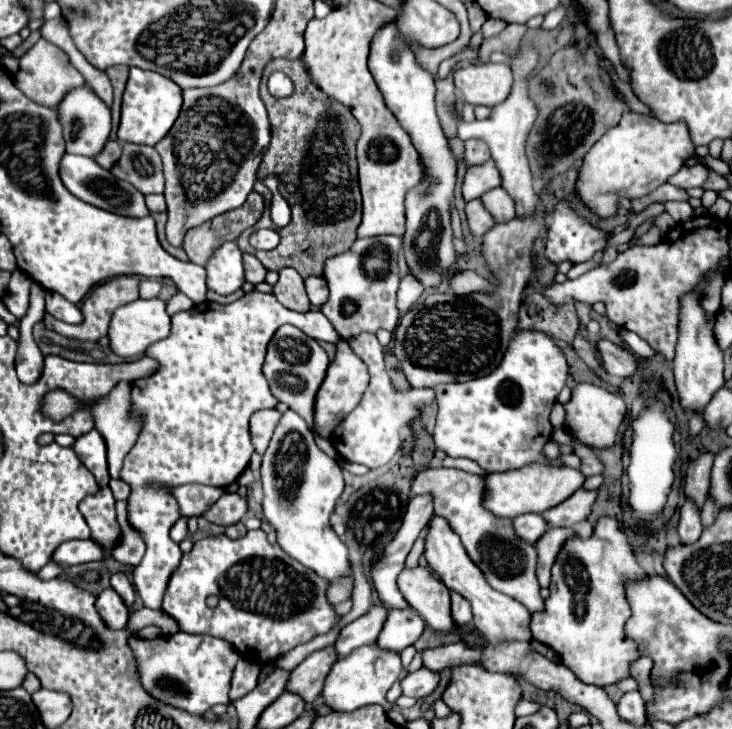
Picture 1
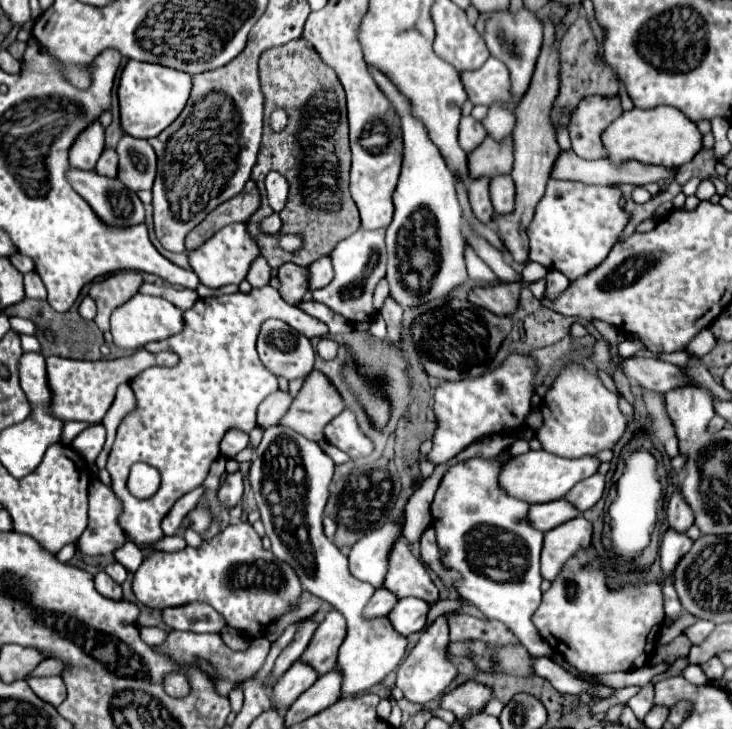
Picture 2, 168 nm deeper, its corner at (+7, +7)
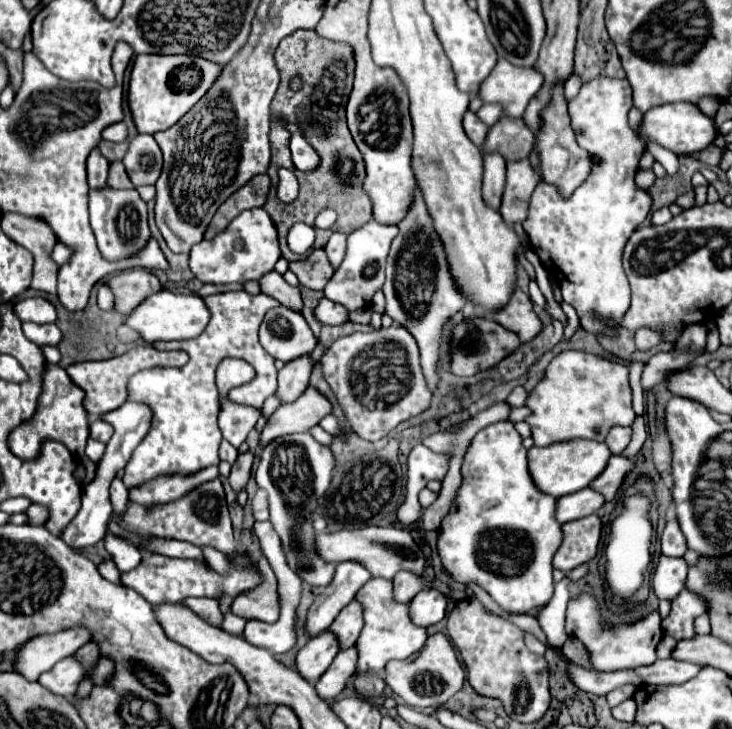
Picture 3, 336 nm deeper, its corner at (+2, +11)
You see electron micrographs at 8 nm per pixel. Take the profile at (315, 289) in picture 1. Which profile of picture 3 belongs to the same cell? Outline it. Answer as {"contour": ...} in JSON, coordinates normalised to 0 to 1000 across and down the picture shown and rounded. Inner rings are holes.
{"contour":[[[456,318],[454,324],[451,324],[451,329],[448,329],[448,335],[445,335],[445,348],[451,351],[451,359],[456,362],[456,368],[462,368],[464,365],[464,359],[467,359],[467,354],[470,354],[470,348],[473,348],[473,321],[467,321],[467,318]]]}

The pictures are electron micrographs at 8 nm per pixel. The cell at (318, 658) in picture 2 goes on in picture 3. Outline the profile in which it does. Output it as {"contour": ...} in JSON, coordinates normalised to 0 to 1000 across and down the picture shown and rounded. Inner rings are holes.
{"contour":[[[481,823],[456,850],[456,856],[451,859],[451,864],[456,864],[456,870],[464,878],[464,889],[478,889],[486,883],[492,867],[497,859],[497,848],[495,848],[495,829],[489,829],[489,823]]]}

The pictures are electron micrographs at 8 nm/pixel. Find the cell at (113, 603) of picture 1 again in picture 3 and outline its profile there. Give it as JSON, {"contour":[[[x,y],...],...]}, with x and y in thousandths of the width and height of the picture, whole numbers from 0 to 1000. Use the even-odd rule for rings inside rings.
{"contour":[[[142,768],[137,776],[134,776],[134,785],[148,796],[148,798],[156,798],[156,801],[164,801],[164,785],[158,779],[158,774],[153,768]]]}

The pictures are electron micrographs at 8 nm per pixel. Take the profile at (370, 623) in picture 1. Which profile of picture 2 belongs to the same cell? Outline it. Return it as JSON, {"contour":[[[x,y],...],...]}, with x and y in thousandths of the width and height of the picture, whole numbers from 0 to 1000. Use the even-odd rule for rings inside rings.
{"contour":[[[518,807],[512,809],[512,815],[507,818],[507,823],[501,826],[496,845],[499,850],[512,850],[512,848],[523,848],[534,840],[534,834],[542,829],[542,818],[537,818],[537,812],[531,812],[529,807]]]}

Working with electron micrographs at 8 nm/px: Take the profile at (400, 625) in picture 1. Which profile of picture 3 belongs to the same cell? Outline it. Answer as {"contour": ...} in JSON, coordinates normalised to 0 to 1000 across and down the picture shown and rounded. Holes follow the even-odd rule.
{"contour":[[[587,807],[566,818],[566,823],[560,826],[560,845],[566,845],[566,853],[577,859],[598,856],[609,845],[609,829],[612,829],[609,818]]]}

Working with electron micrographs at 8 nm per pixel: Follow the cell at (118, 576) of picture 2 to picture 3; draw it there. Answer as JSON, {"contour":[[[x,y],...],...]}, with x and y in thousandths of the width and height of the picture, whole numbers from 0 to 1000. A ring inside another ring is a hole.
{"contour":[[[148,727],[145,735],[142,735],[142,749],[145,749],[148,760],[153,763],[158,779],[164,785],[175,785],[175,782],[180,782],[183,776],[191,774],[191,765],[194,765],[191,754],[175,738],[158,735]]]}

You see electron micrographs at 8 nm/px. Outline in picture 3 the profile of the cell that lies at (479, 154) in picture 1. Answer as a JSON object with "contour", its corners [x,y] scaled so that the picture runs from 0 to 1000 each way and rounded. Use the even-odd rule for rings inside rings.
{"contour":[[[642,151],[634,156],[634,178],[637,178],[637,187],[650,200],[658,200],[661,198],[664,184],[667,184],[667,173],[658,170],[658,165],[653,165],[653,159],[648,154],[642,154]]]}

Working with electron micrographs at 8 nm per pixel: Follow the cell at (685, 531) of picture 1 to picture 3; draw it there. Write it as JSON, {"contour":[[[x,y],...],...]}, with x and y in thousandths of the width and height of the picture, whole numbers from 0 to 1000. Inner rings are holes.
{"contour":[[[904,763],[891,790],[891,809],[899,818],[899,823],[918,826],[937,807],[937,787],[940,776],[934,765]]]}

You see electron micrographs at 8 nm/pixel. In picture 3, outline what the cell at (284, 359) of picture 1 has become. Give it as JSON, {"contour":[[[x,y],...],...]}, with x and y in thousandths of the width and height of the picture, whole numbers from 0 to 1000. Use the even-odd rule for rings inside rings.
{"contour":[[[385,420],[363,428],[355,447],[355,469],[372,491],[385,497],[423,486],[432,475],[432,464],[415,433]]]}

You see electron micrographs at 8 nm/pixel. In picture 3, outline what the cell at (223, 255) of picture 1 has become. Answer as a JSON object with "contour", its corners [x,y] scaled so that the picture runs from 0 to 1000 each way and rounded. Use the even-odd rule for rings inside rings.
{"contour":[[[361,285],[333,288],[306,318],[292,329],[276,329],[260,343],[260,370],[273,387],[287,390],[311,390],[311,387],[339,387],[355,384],[361,376],[374,370],[374,362],[383,354],[380,318]]]}

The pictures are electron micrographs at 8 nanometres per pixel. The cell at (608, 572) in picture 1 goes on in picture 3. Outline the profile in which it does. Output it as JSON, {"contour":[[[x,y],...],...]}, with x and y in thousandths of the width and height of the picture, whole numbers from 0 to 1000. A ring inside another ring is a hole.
{"contour":[[[795,815],[776,826],[773,867],[776,867],[776,872],[784,872],[792,881],[798,881],[798,886],[806,894],[806,905],[809,905],[811,916],[820,922],[858,919],[858,916],[874,916],[874,914],[891,911],[896,905],[896,886],[907,872],[899,840],[883,845],[880,850],[874,850],[869,856],[852,856],[839,864],[825,861],[822,850],[820,850],[820,840],[817,840],[817,826],[806,815]]]}

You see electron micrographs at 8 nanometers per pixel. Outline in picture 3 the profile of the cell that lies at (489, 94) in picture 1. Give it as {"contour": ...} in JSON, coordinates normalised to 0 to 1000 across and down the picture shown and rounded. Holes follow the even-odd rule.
{"contour":[[[683,80],[669,104],[658,112],[653,132],[661,140],[686,143],[691,159],[713,159],[740,115],[743,104],[732,93],[710,93]]]}

